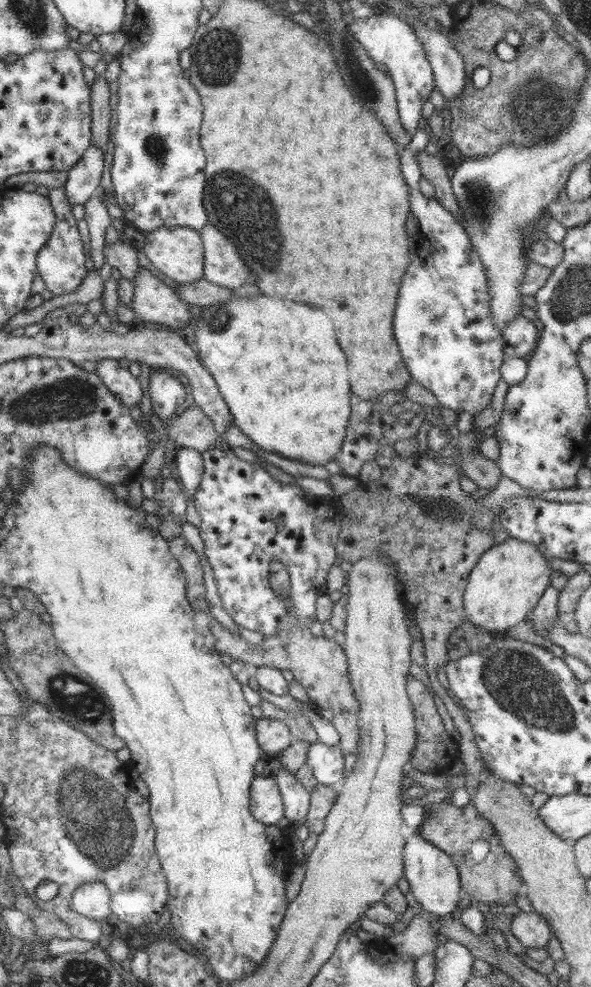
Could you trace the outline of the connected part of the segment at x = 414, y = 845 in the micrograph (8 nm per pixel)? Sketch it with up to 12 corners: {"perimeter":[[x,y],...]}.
{"perimeter":[[416,831],[403,877],[426,915],[458,913],[459,873]]}

